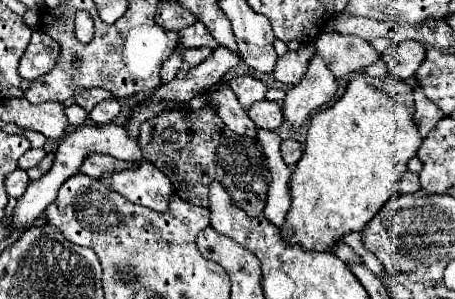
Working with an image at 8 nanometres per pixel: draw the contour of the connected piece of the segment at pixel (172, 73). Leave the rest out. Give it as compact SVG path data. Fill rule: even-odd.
M174 51L174 53L164 61L164 65L162 65L162 71L160 71L160 79L162 79L162 83L172 81L172 79L176 77L180 65L182 65L182 57L180 57L178 51Z

